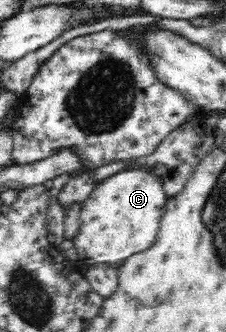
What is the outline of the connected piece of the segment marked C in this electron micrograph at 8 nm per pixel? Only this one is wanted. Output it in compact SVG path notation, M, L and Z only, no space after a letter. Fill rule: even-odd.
M138 162L134 167L106 177L81 203L80 225L72 239L79 259L87 265L123 265L123 261L156 240L169 196L161 187L161 180Z

